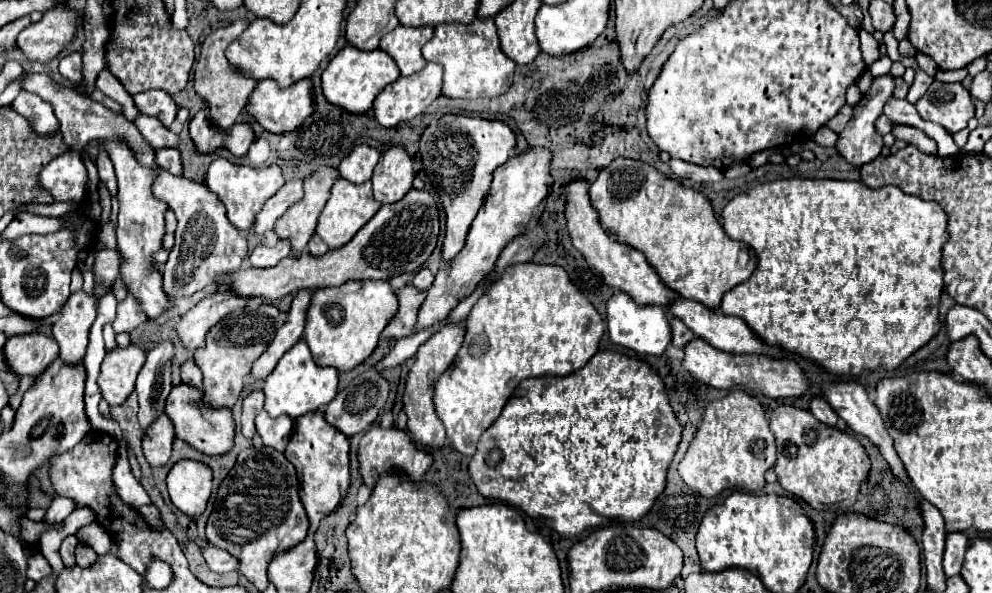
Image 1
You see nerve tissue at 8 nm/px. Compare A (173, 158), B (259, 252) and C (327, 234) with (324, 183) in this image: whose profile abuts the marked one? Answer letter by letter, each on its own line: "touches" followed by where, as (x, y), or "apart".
A: apart
B: touches (289, 245)
C: touches (325, 204)

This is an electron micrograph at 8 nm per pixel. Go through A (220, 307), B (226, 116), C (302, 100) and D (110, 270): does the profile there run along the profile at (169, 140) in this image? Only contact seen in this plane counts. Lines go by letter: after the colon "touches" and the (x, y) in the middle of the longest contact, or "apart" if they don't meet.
A: apart
B: apart
C: apart
D: apart

